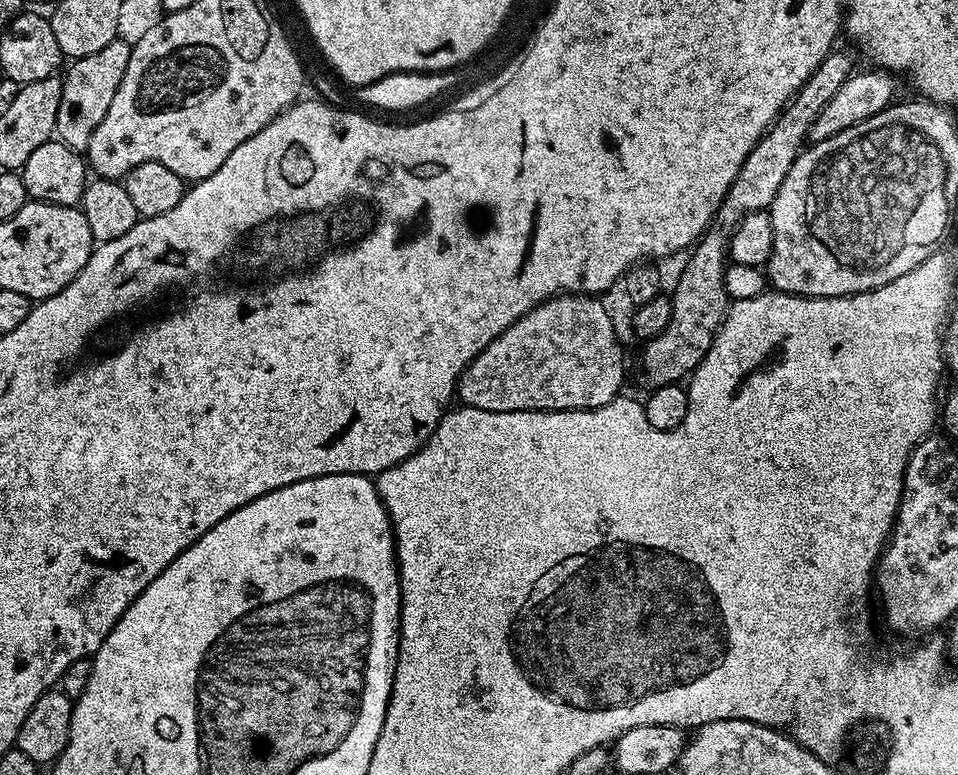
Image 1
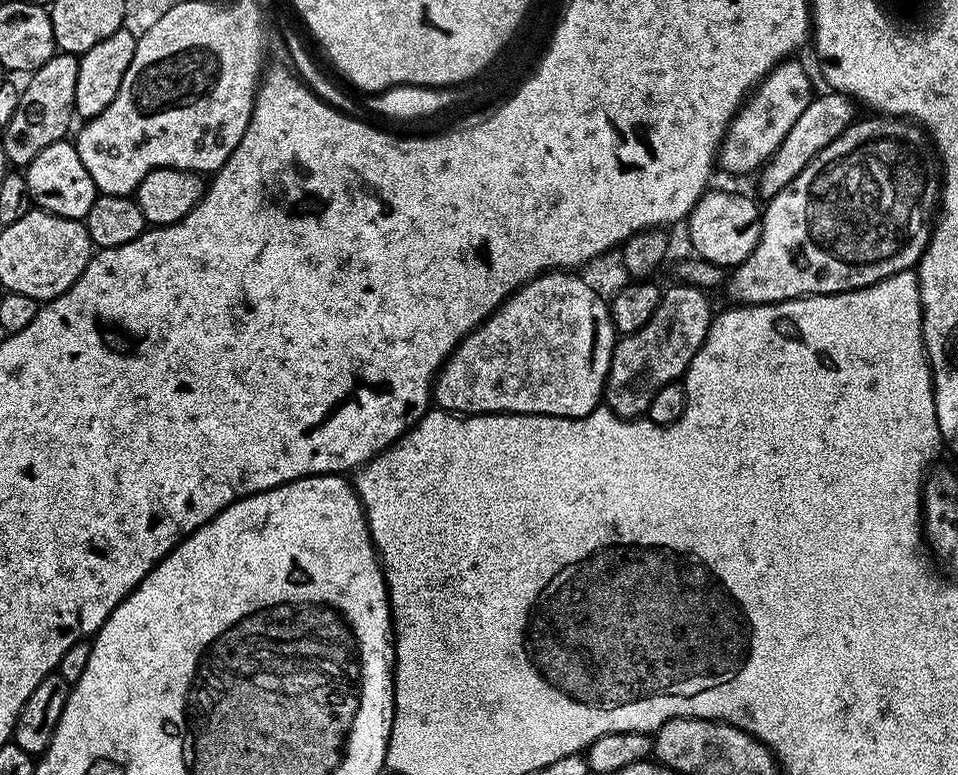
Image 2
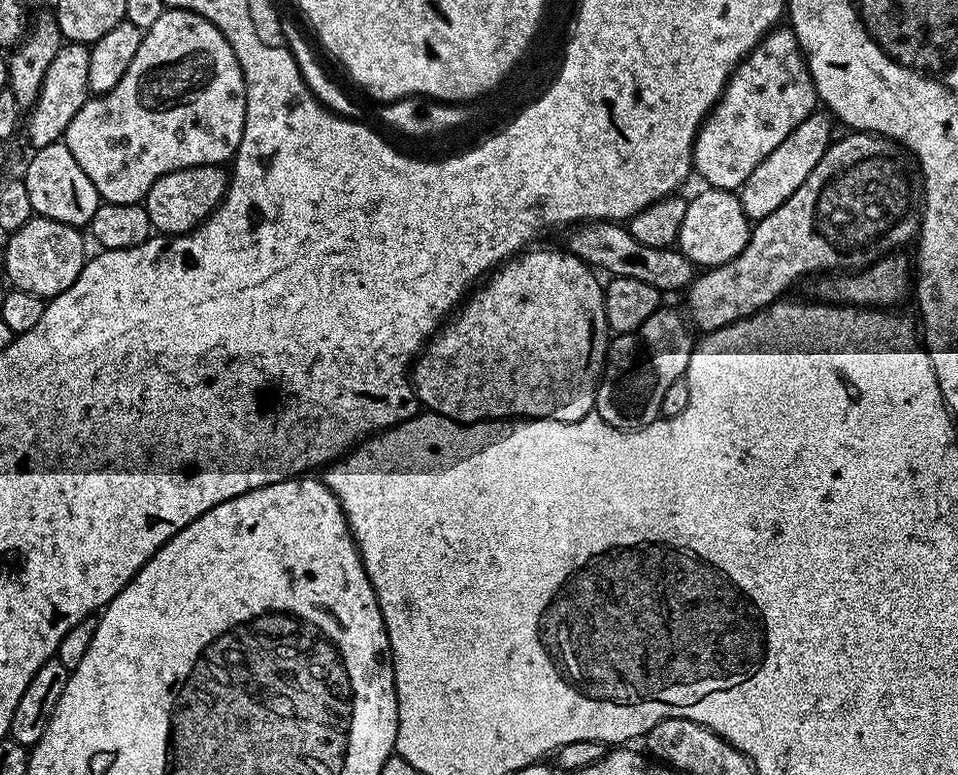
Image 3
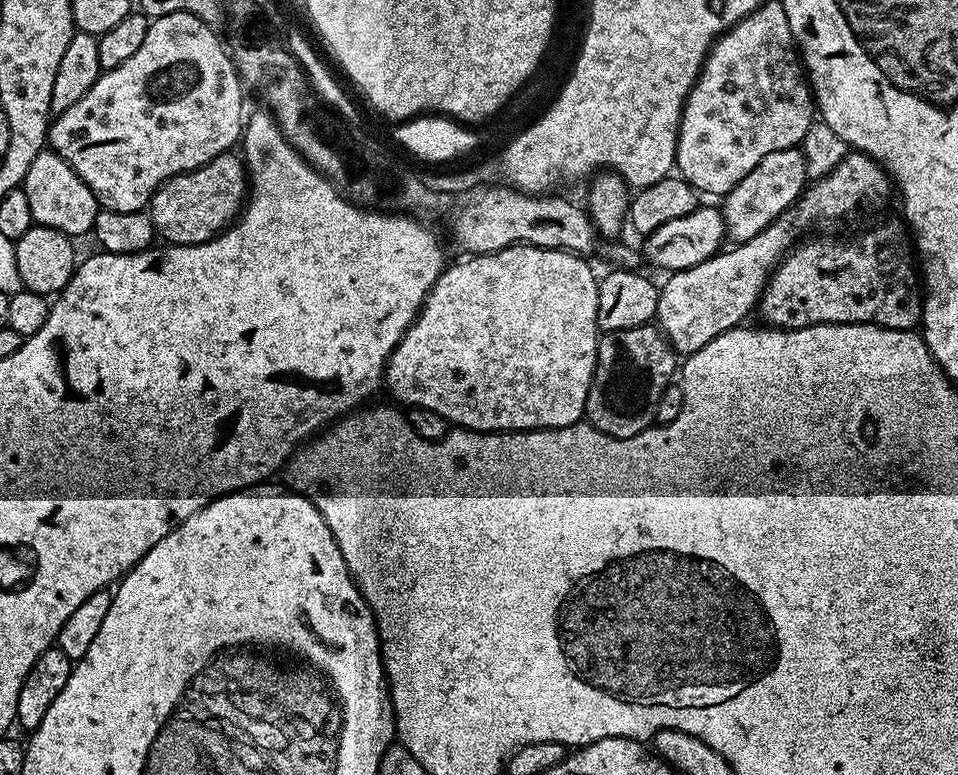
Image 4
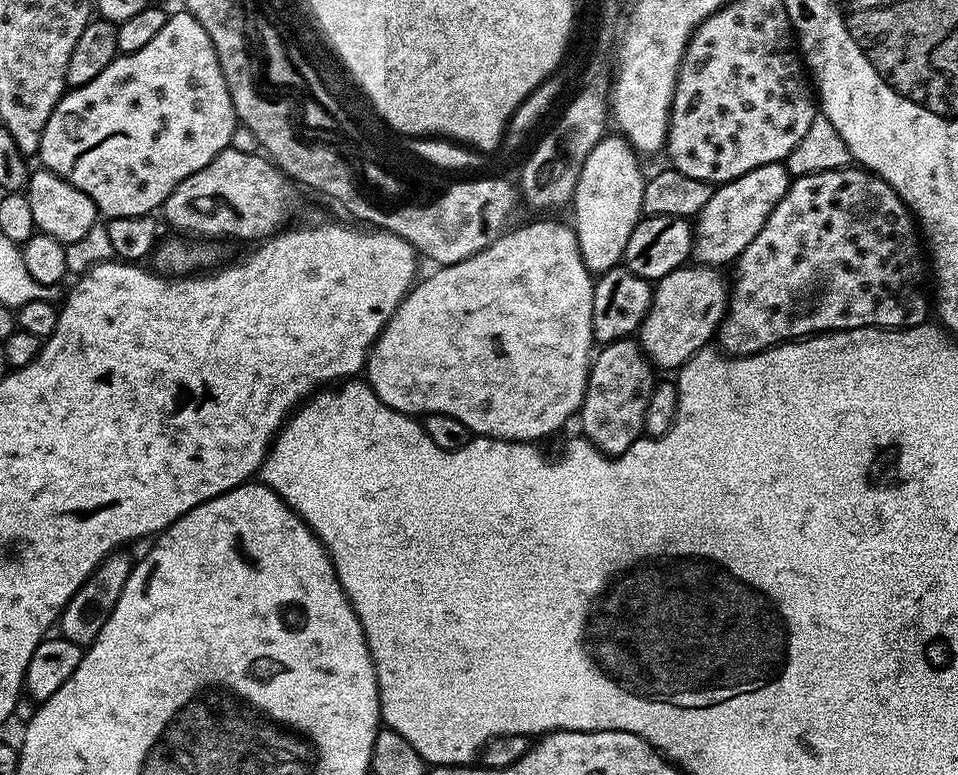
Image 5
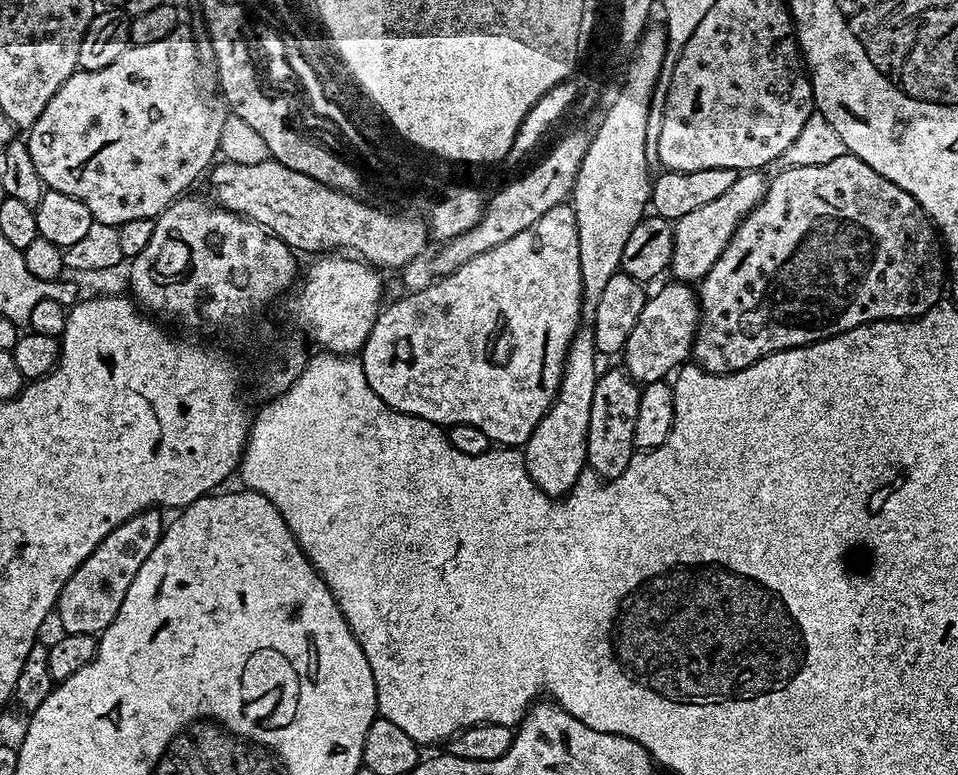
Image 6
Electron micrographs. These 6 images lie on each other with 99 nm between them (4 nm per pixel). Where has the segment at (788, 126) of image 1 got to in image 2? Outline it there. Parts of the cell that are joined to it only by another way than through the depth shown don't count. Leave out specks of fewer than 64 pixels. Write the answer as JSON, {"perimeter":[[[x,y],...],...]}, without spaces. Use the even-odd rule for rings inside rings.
{"perimeter":[[[676,282],[673,285],[673,288],[663,289],[654,318],[650,318],[642,330],[621,335],[612,351],[603,403],[624,420],[643,417],[650,402],[654,402],[654,394],[658,394],[662,386],[677,383],[688,371],[692,359],[700,355],[700,347],[708,341],[708,331],[714,322],[709,293],[689,284]]]}

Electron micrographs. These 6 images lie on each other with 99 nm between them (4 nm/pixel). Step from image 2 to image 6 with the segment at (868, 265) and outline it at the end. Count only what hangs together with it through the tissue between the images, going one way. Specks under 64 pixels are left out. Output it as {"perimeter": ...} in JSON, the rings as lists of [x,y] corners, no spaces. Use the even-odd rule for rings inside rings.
{"perimeter":[[[668,282],[665,288],[653,291],[642,306],[642,314],[638,314],[634,330],[630,330],[630,338],[626,338],[624,371],[641,386],[671,377],[691,357],[699,324],[700,302],[691,283]]]}

